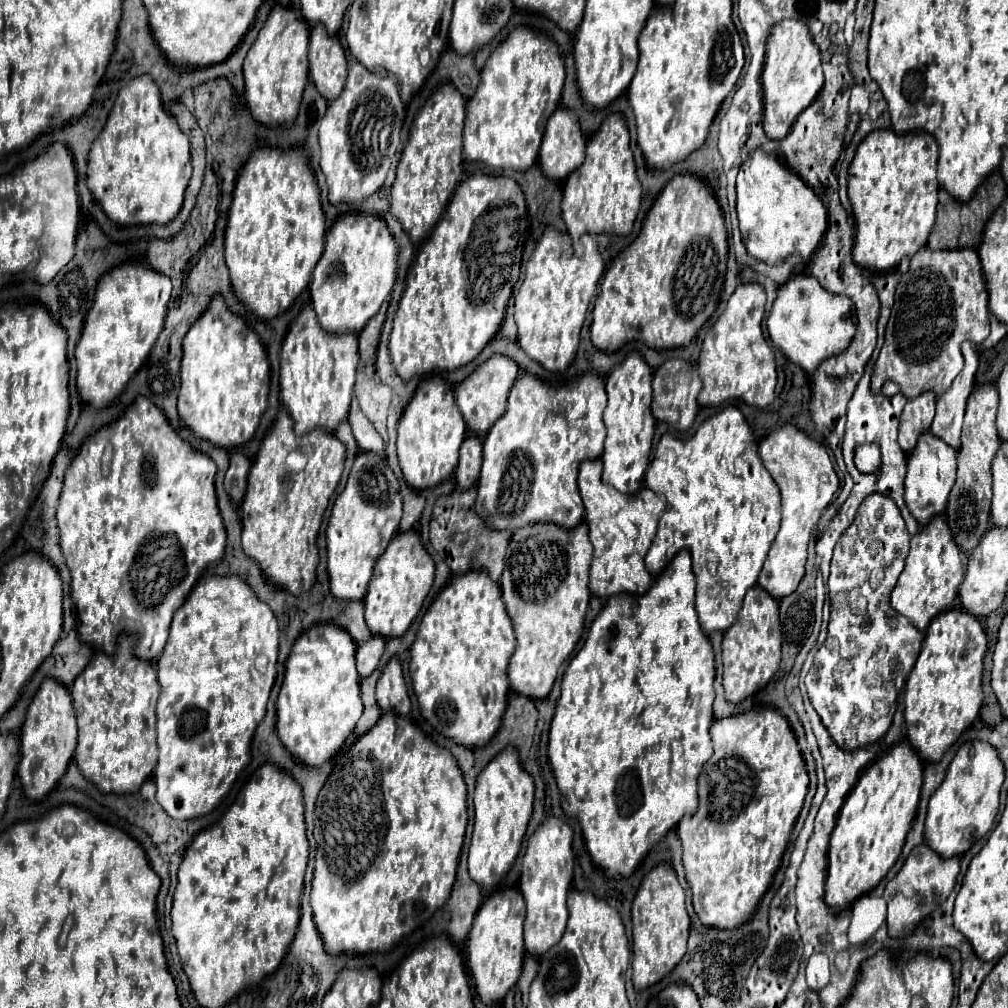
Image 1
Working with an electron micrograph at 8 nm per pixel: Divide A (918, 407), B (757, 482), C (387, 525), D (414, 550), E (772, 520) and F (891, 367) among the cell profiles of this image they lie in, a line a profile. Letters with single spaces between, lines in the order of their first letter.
A
B E
C
D
F

